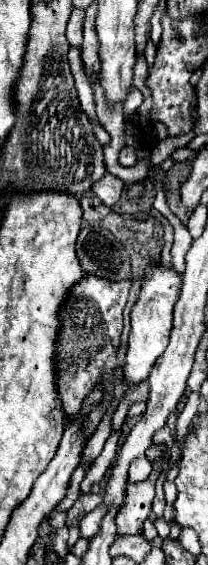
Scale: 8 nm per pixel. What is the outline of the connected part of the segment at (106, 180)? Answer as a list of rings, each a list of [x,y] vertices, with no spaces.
[[[105,173],[91,189],[93,189],[93,193],[95,193],[107,207],[113,207],[113,205],[119,201],[119,197],[121,197],[123,185],[125,185],[125,183],[123,183],[119,177],[115,177],[115,175],[111,175],[111,173]]]

